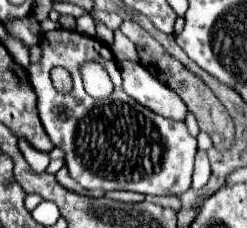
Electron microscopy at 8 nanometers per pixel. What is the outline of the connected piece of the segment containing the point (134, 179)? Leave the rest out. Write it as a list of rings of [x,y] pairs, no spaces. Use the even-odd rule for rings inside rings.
[[[53,29],[43,33],[41,41],[41,59],[35,65],[29,65],[29,83],[37,95],[37,109],[39,109],[39,119],[43,123],[45,133],[49,135],[51,143],[59,149],[65,151],[65,165],[69,169],[69,175],[83,187],[83,189],[103,189],[103,191],[137,191],[143,195],[181,195],[191,187],[191,173],[193,173],[193,157],[197,151],[197,141],[195,137],[189,135],[185,123],[169,121],[163,119],[161,115],[145,109],[143,105],[135,103],[127,93],[123,91],[123,81],[119,67],[115,63],[115,57],[107,45],[93,37],[85,37],[77,31],[67,31],[67,29]],[[83,61],[99,61],[105,65],[115,89],[107,99],[95,101],[91,95],[81,85],[81,75],[79,75],[79,65]],[[53,67],[65,67],[71,77],[73,77],[73,89],[67,95],[61,95],[55,91],[49,71]]]

